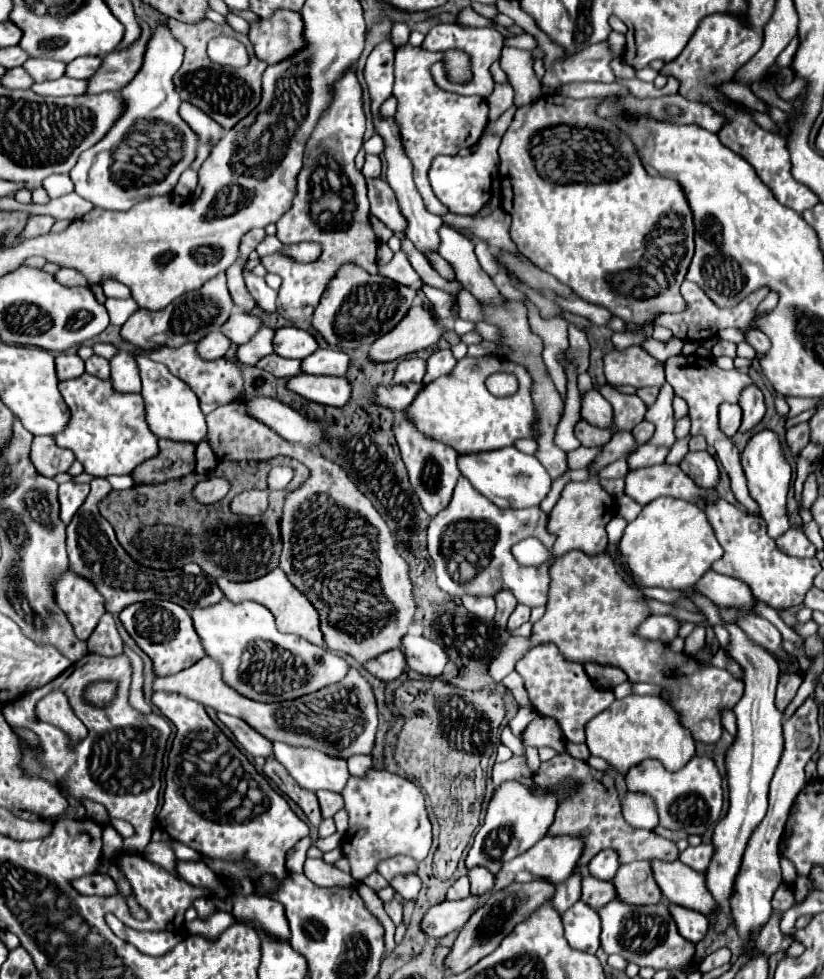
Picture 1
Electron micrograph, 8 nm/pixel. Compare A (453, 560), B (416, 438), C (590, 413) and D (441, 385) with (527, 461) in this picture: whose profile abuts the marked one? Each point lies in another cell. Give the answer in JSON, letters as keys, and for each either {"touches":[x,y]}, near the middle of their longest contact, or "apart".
{"A":{"touches":[492,501]},"B":{"touches":[458,466]},"C":"apart","D":{"touches":[487,451]}}

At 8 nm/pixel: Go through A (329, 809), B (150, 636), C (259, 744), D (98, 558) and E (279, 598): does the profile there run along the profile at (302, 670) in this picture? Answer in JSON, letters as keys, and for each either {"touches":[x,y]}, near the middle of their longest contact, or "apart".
{"A":"apart","B":{"touches":[197,633]},"C":"apart","D":{"touches":[207,605]},"E":{"touches":[274,619]}}

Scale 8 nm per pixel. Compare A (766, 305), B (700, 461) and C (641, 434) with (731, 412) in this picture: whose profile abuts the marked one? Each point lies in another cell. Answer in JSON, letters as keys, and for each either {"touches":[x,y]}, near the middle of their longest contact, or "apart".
{"A":"apart","B":"apart","C":"apart"}

